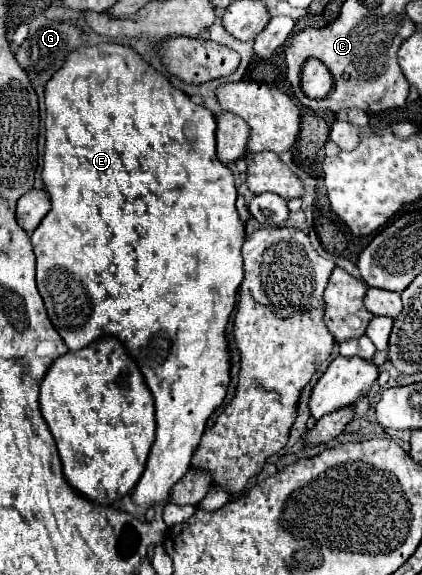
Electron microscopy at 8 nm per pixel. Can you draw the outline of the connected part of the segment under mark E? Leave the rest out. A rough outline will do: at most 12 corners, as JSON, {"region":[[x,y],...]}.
{"region":[[129,47],[45,87],[37,289],[155,399],[167,501],[231,381],[215,115]]}

